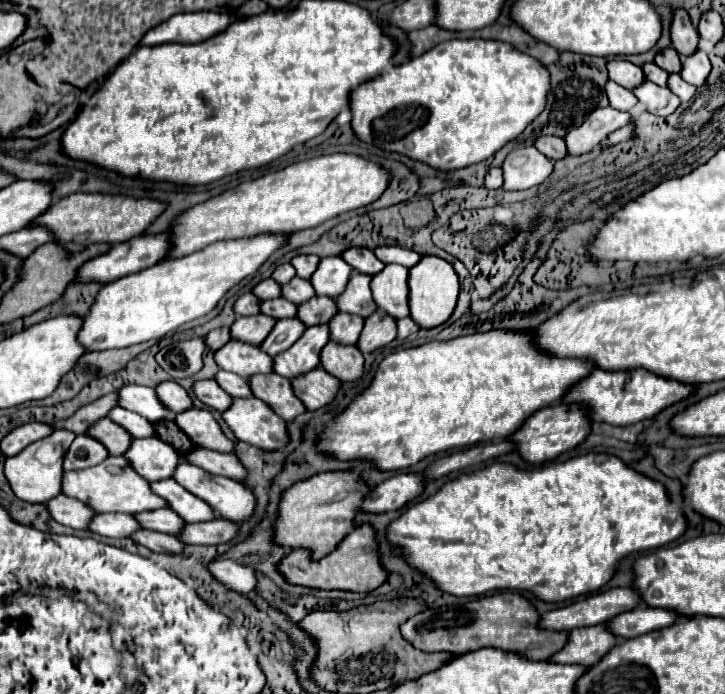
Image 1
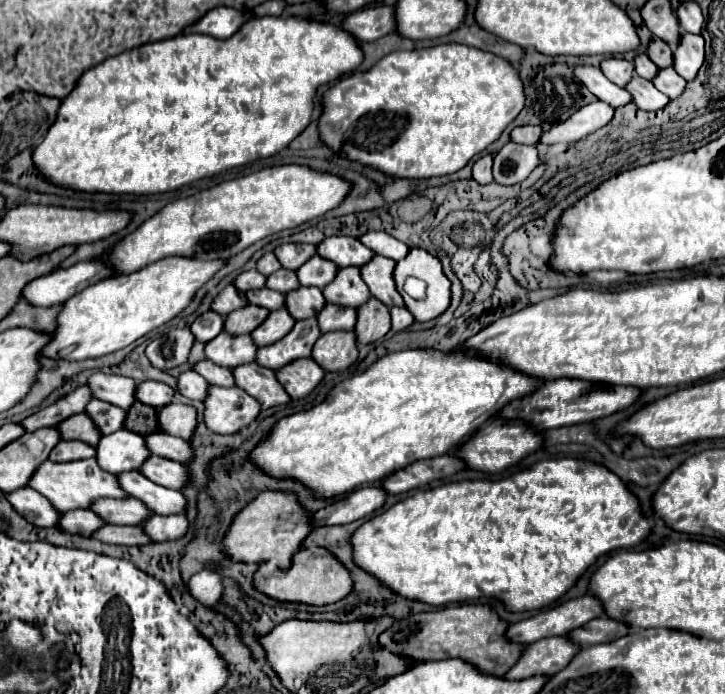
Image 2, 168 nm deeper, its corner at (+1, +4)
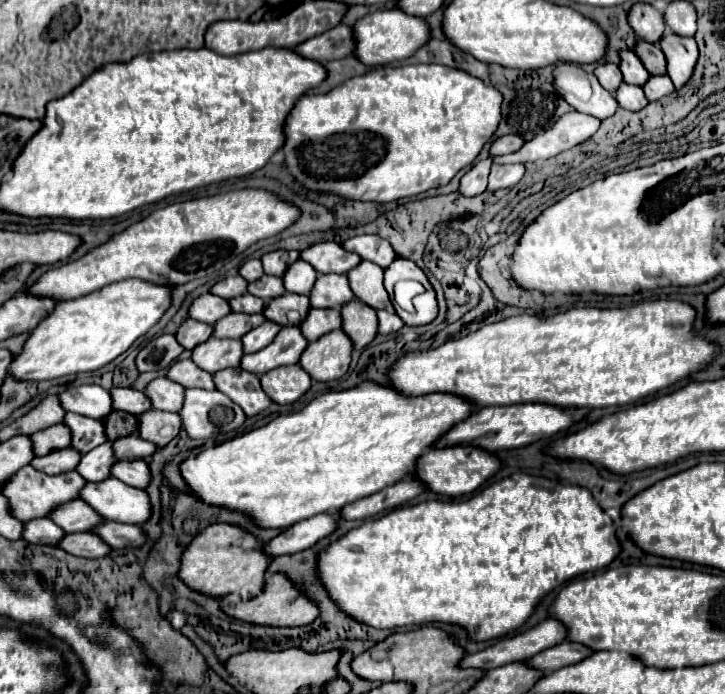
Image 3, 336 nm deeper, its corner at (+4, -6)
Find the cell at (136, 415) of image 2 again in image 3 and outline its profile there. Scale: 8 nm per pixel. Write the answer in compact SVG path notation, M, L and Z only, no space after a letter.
M112 411L108 419L104 419L104 431L110 441L116 441L120 437L126 437L138 429L138 417L124 413L124 411Z

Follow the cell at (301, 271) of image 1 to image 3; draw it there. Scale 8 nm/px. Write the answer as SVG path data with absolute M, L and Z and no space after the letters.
M270 251L270 253L264 253L262 255L262 267L264 267L264 273L268 275L284 275L286 267L294 261L300 259L300 253L298 251Z

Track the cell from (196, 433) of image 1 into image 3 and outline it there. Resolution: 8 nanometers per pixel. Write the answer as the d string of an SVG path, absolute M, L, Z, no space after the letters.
M150 409L144 415L140 415L140 429L138 435L156 447L164 447L170 443L178 431L182 429L180 415L178 413L168 413L168 411L156 411Z

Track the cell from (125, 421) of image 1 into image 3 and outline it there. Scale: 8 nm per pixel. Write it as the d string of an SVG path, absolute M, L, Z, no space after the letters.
M66 413L64 425L70 427L72 447L76 451L80 451L82 455L92 451L94 447L98 447L98 445L102 445L106 441L104 425L98 419L90 419L90 417L76 415L76 413Z

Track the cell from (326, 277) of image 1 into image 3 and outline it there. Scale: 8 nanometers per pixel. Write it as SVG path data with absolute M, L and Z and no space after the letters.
M298 259L298 263L292 263L292 267L288 267L288 271L282 275L282 281L284 281L284 287L288 293L310 295L316 275L318 273L314 271L314 267L310 267L308 263Z

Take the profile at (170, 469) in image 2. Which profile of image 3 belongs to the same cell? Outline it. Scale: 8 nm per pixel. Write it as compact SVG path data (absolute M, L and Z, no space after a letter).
M136 459L136 461L116 461L112 465L112 477L124 481L126 485L144 489L150 483L148 463L144 459Z

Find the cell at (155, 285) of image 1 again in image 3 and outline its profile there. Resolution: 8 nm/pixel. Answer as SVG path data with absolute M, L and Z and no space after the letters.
M126 279L78 299L62 301L30 331L24 351L12 359L8 375L16 381L44 381L96 371L124 353L134 339L160 321L170 307L170 287Z

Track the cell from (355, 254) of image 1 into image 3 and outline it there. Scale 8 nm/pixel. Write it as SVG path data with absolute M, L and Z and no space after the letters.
M320 241L300 251L300 259L310 263L318 273L348 273L360 263L356 253L346 251L340 243Z

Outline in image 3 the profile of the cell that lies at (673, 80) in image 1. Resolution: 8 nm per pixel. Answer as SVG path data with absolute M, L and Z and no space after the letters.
M656 75L656 77L650 77L648 79L648 83L644 83L642 85L642 89L644 89L644 93L646 93L646 97L650 99L650 101L658 101L658 99L662 99L664 95L670 95L672 91L674 91L674 85L672 85L672 81L668 79L668 75Z

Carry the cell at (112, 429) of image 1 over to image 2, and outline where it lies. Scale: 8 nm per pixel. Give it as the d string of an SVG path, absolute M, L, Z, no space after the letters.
M79 413L75 417L69 417L67 421L63 421L59 425L59 431L61 431L61 437L65 441L69 439L79 439L79 441L85 441L89 443L91 447L99 445L99 439L103 435L99 435L99 431L95 429L95 423L91 421L91 417L87 417L87 413Z

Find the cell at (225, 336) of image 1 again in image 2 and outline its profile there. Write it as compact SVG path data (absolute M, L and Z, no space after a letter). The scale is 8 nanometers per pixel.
M207 311L207 313L199 315L191 325L191 333L201 343L207 343L207 341L215 339L221 331L223 331L223 317L215 311Z

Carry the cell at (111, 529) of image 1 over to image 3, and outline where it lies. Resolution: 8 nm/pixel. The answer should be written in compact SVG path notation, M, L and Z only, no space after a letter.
M32 519L24 523L24 541L40 543L40 545L58 545L64 537L64 531L56 527L50 519Z

